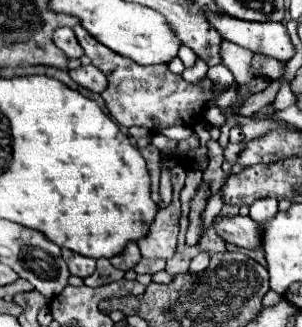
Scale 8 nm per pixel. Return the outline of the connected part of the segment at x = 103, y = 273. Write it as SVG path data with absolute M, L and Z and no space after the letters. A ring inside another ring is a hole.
M98 260L96 272L94 272L92 276L84 278L84 284L86 284L86 286L96 288L96 286L110 284L110 282L114 282L114 280L122 280L122 276L124 276L124 272L116 270L116 268L114 268L114 266L112 266L108 260Z

